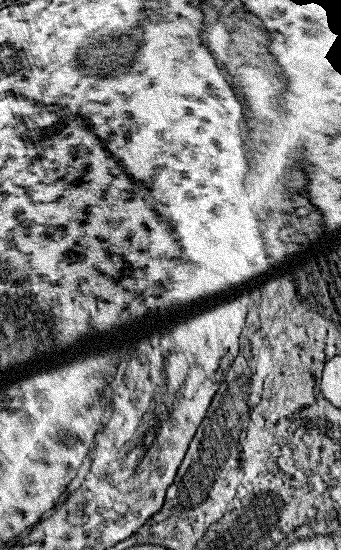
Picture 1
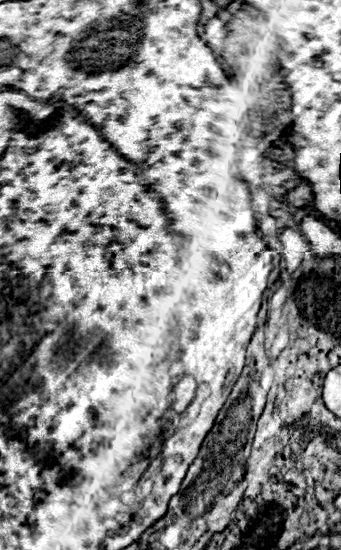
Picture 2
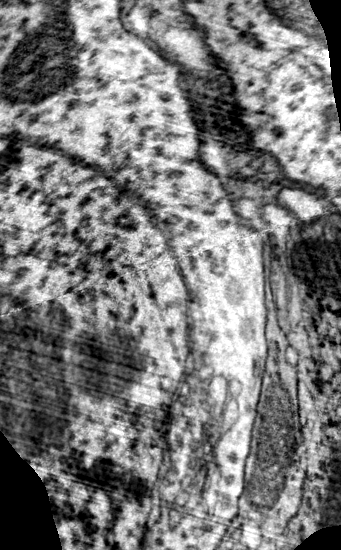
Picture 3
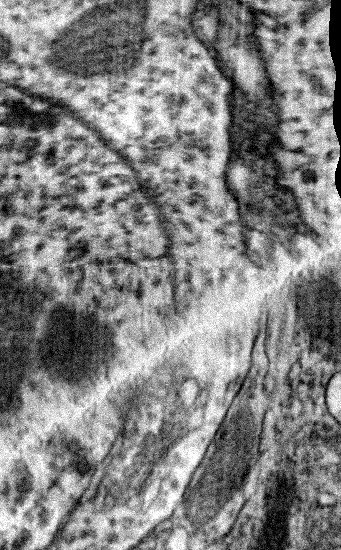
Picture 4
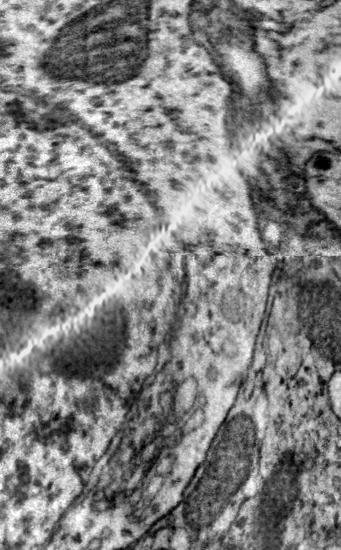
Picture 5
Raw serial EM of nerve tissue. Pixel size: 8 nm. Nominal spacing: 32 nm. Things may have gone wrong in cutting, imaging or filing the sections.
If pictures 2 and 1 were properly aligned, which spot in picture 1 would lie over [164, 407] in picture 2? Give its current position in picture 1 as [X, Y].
[157, 386]

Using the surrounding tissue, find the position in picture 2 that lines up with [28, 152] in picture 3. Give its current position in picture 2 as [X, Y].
[68, 125]

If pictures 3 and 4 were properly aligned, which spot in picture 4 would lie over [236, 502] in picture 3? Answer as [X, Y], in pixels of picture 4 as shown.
[172, 506]

